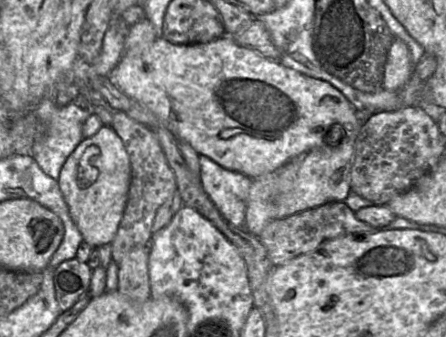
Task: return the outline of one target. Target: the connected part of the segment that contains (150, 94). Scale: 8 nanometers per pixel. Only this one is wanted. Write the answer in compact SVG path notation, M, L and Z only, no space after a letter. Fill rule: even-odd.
M231 36L189 45L173 44L159 37L141 55L122 56L108 77L123 93L154 113L177 138L189 143L199 155L250 178L274 172L292 158L321 147L327 141L329 145L338 145L345 133L356 140L364 124L358 118L357 108L328 82L285 67L279 61L237 44ZM329 129L331 137L326 138Z

